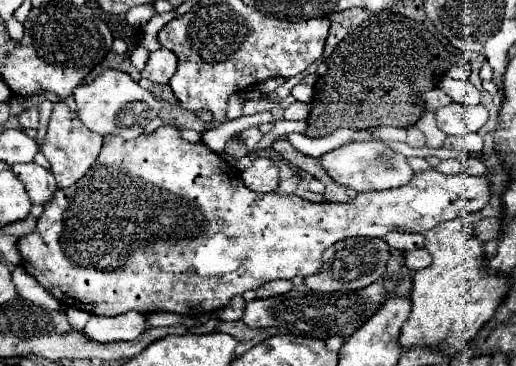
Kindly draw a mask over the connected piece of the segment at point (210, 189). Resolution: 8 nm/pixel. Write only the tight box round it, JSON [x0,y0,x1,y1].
[18,125,490,317]

